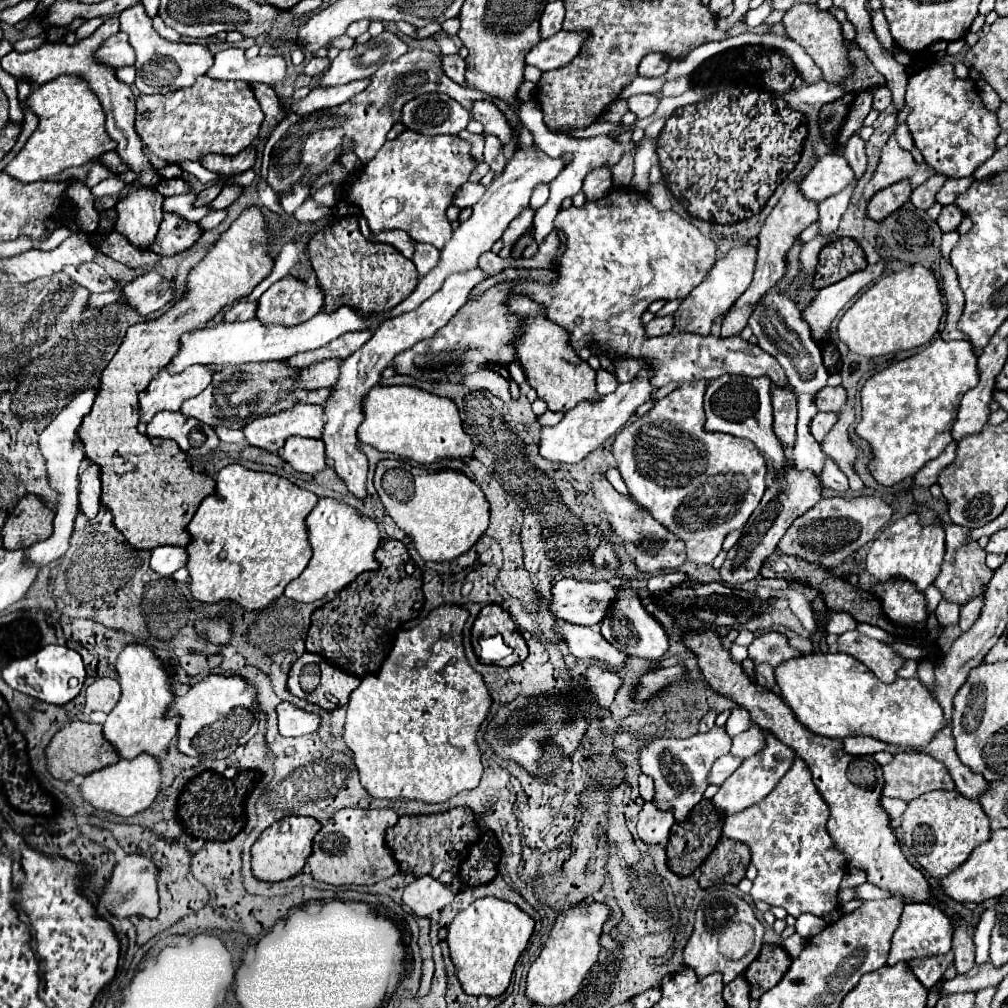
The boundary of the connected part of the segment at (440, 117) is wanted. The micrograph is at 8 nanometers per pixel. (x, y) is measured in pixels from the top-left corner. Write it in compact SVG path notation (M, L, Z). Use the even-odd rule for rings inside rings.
M421 94L405 104L401 122L407 130L421 134L459 134L471 114L447 94Z

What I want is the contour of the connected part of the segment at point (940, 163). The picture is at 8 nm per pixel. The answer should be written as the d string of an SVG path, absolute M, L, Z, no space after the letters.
M933 64L933 66L913 74L907 84L907 106L911 108L911 112L907 116L907 126L915 140L915 146L925 156L925 162L929 166L933 166L937 173L948 178L969 177L997 150L995 138L1001 132L997 114L985 108L977 86L969 78L961 80L955 76L953 64Z

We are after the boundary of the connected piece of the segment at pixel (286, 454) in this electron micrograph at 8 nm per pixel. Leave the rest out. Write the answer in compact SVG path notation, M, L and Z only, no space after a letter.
M291 436L281 452L283 460L289 462L295 470L315 474L325 468L325 444L315 438Z

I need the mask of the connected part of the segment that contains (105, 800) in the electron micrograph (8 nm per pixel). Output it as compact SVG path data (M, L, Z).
M141 754L133 760L119 760L117 764L111 764L103 770L97 770L85 776L79 786L79 792L81 792L81 798L87 804L91 804L95 810L103 810L103 812L129 818L151 806L151 802L155 800L159 792L159 786L161 786L159 762L149 754Z

